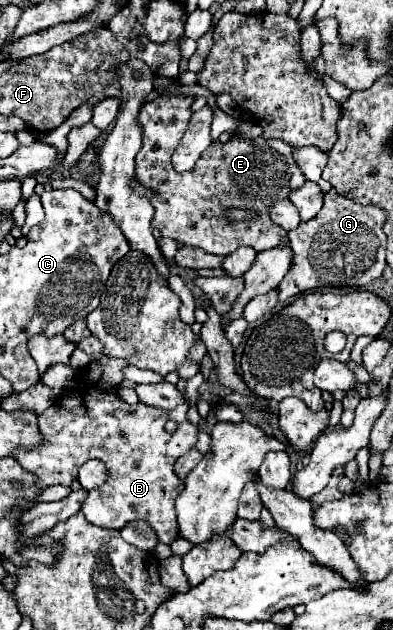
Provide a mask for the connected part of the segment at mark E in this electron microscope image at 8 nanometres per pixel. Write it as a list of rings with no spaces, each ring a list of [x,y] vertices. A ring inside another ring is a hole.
[[[181,96],[155,98],[155,100],[147,102],[147,106],[143,106],[143,114],[139,116],[139,122],[143,122],[143,148],[139,150],[139,154],[135,158],[135,176],[147,188],[151,188],[159,194],[159,198],[151,200],[151,204],[155,208],[153,226],[157,230],[161,230],[163,236],[173,238],[173,240],[181,242],[183,246],[203,248],[205,252],[221,254],[221,256],[231,254],[239,246],[251,246],[259,252],[279,246],[279,242],[285,238],[287,232],[271,220],[269,212],[277,200],[287,200],[291,192],[299,190],[305,184],[305,176],[299,170],[299,164],[293,156],[295,146],[291,146],[289,142],[283,142],[283,140],[267,140],[263,136],[251,138],[251,140],[233,136],[227,144],[213,142],[207,148],[207,154],[203,154],[203,158],[197,162],[197,166],[193,170],[175,172],[173,164],[171,164],[171,157],[187,129],[192,116],[193,102],[195,102],[195,98],[181,98]],[[231,208],[253,210],[257,216],[251,220],[245,220],[245,222],[229,222],[225,218],[225,212]]]

